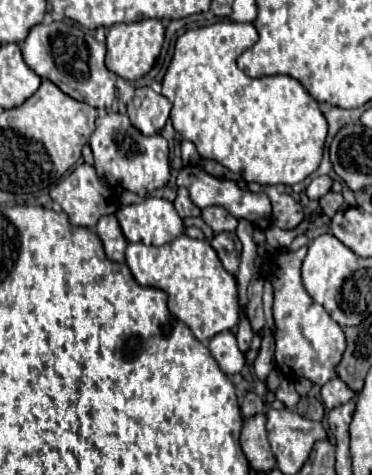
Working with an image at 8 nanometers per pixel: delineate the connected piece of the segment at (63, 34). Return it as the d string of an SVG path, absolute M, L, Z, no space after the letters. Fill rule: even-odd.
M65 21L37 25L29 31L27 39L21 45L25 63L43 79L55 83L69 97L83 101L95 109L111 109L117 101L117 75L105 67L107 47L99 43L93 35L83 33L75 25L67 25Z

